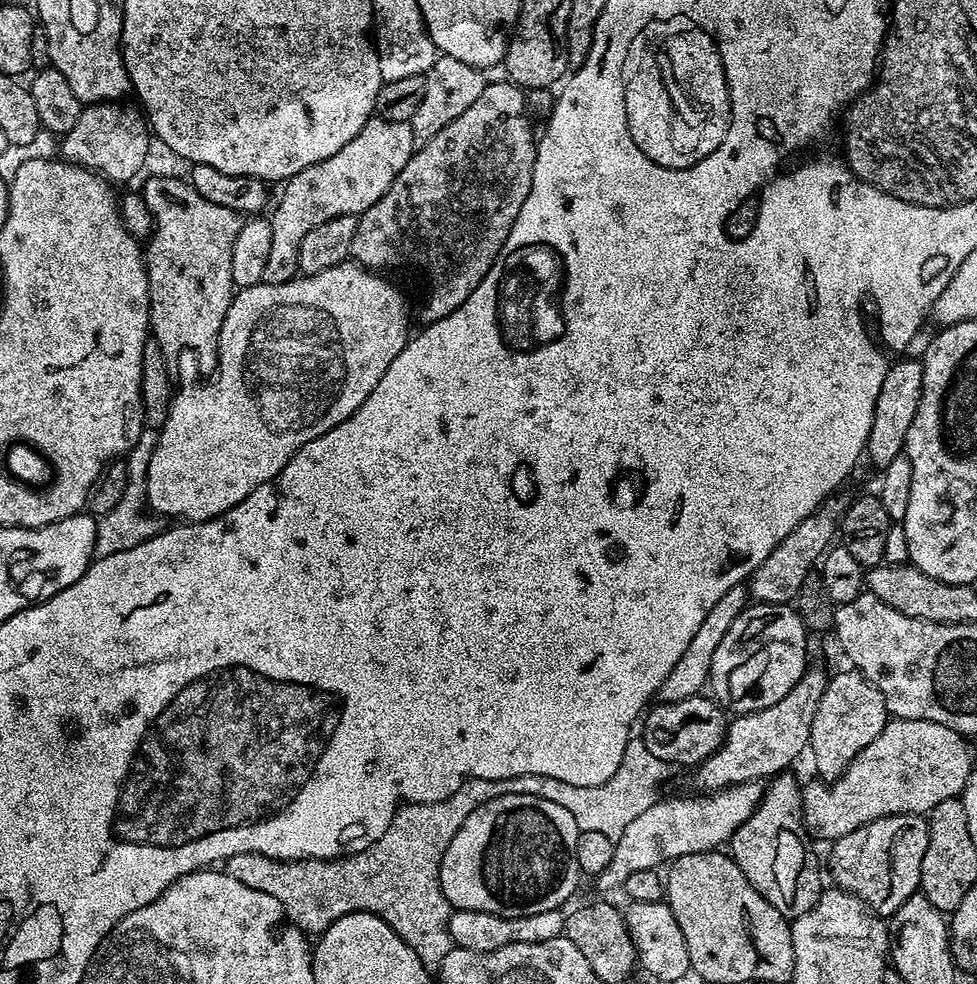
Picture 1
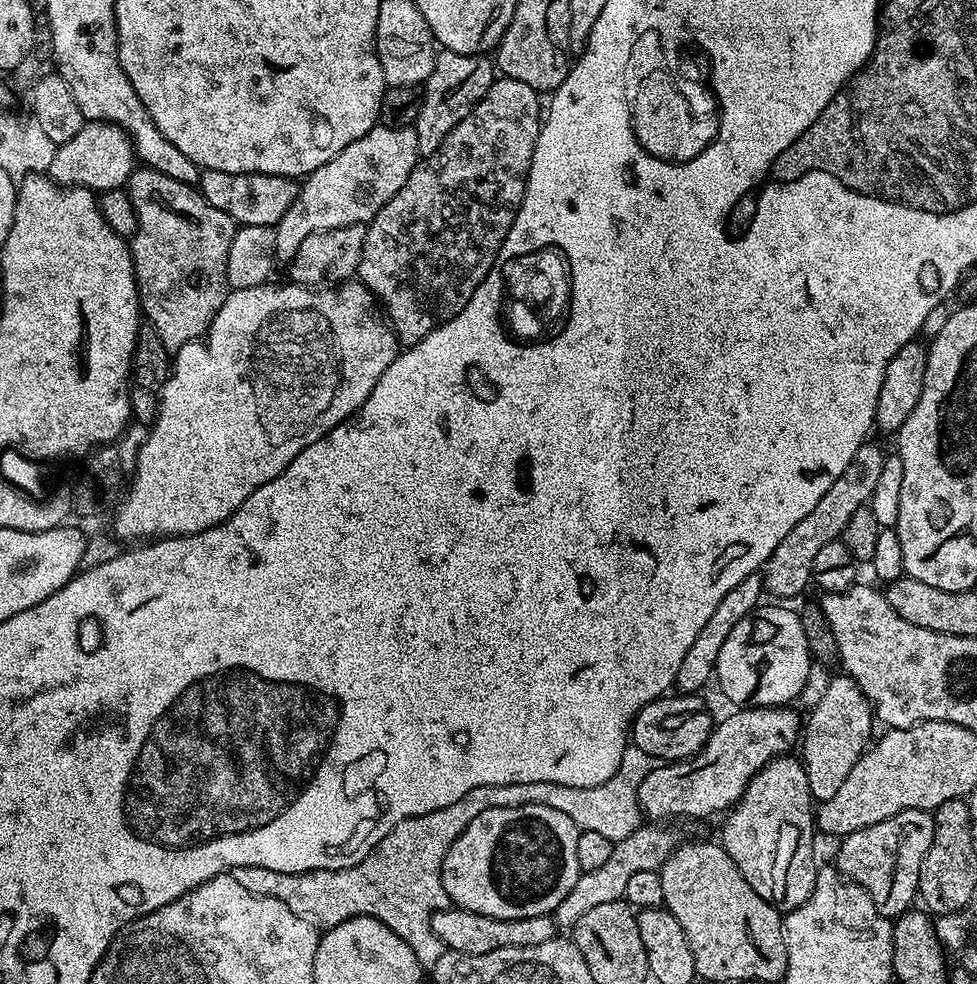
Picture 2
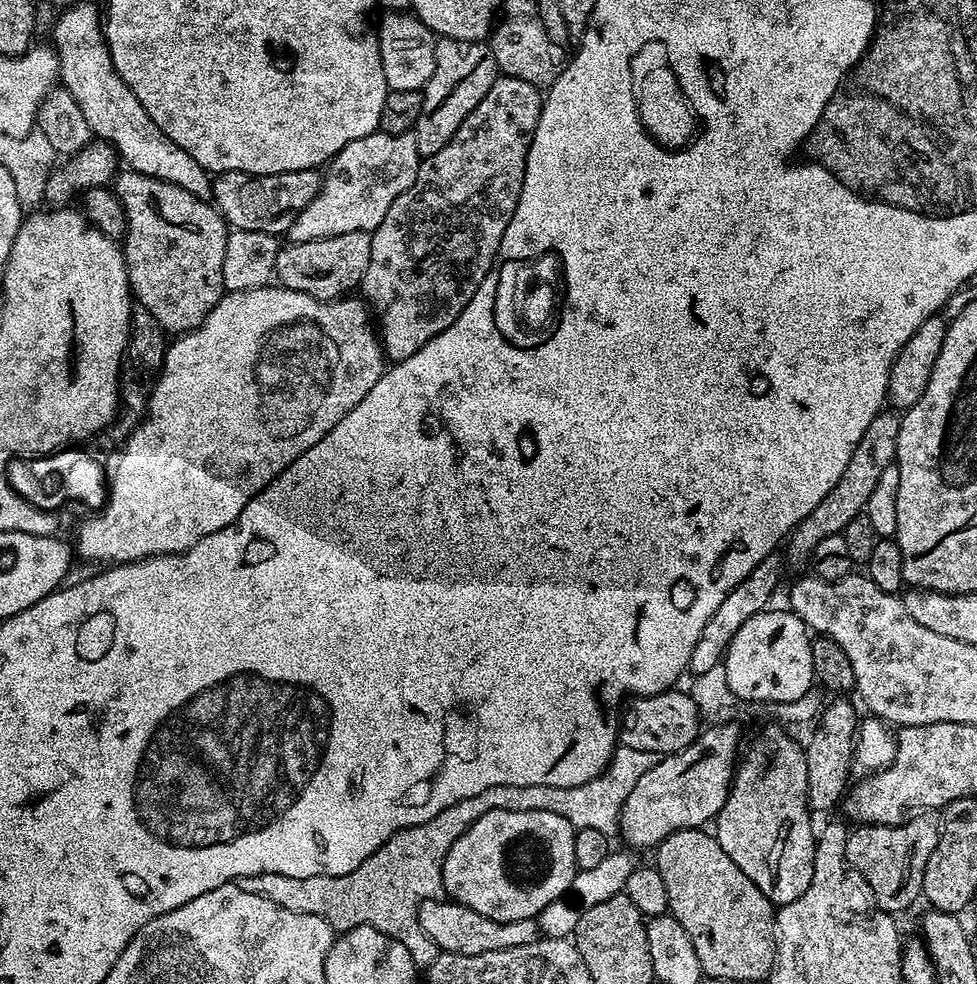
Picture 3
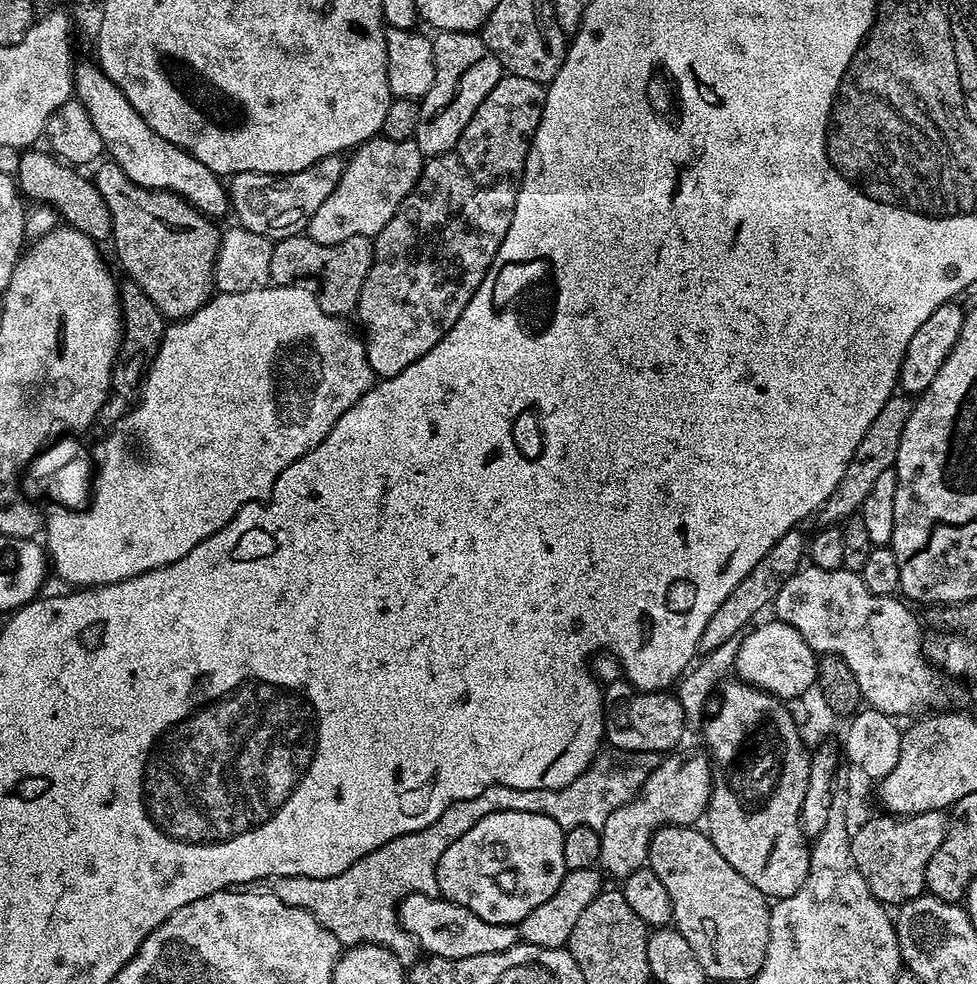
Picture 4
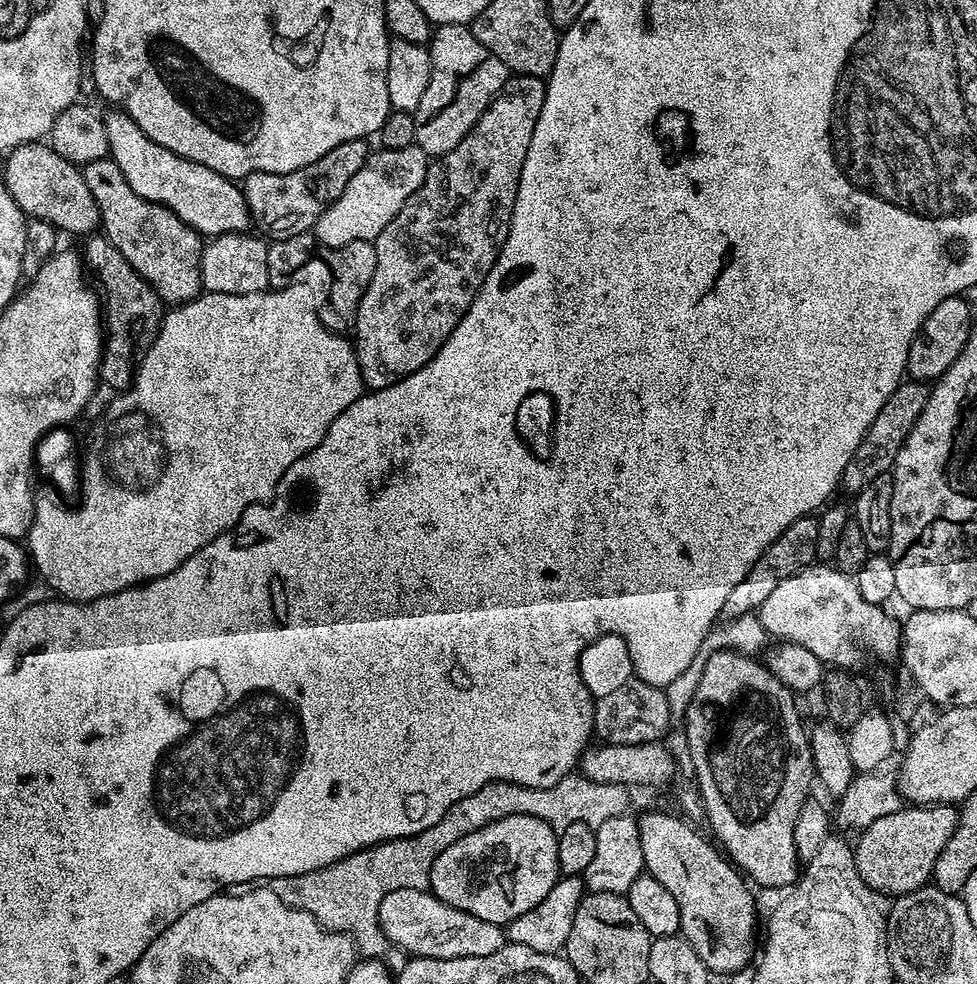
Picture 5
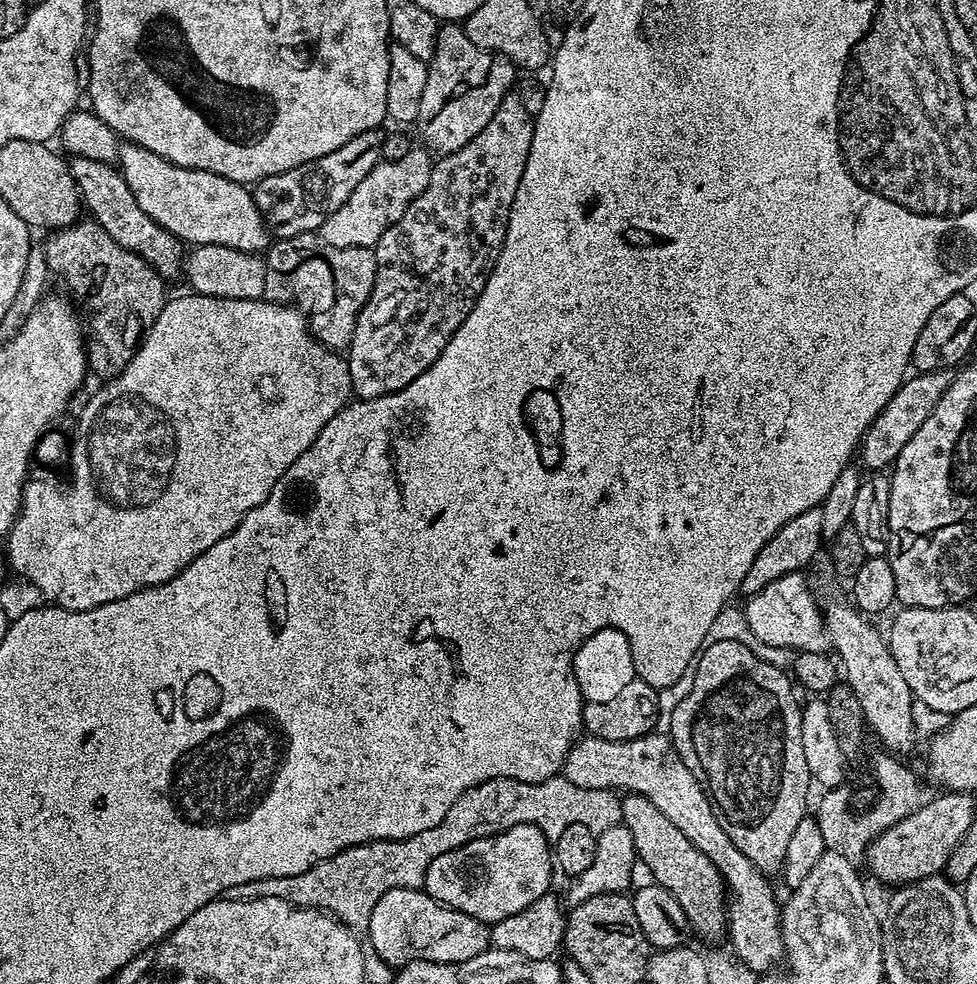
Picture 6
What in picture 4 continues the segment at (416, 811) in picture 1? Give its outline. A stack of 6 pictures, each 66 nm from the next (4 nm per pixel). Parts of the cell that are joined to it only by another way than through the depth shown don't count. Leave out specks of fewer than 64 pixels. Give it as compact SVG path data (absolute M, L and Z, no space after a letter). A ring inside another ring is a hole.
M634 764L624 769L616 768L614 770L591 768L579 775L574 782L570 782L569 786L555 788L554 790L516 790L514 786L495 784L486 790L482 790L482 794L478 794L474 798L454 802L449 808L442 810L440 817L434 822L430 822L430 826L426 826L417 832L402 834L398 838L378 846L378 850L366 854L358 862L354 862L354 866L350 866L350 870L346 870L342 874L330 878L277 876L271 881L270 891L279 900L286 902L286 906L294 906L298 910L306 910L310 913L320 925L326 930L330 930L330 934L336 936L341 945L380 944L383 948L390 949L400 959L401 964L411 966L422 959L422 949L416 943L416 939L409 932L404 931L403 926L400 924L398 905L400 901L405 900L407 896L413 896L416 892L433 898L440 896L438 878L436 877L438 862L442 858L442 854L446 854L446 850L450 846L454 846L454 842L458 842L458 838L462 838L462 834L466 834L466 830L470 830L470 826L482 822L482 818L486 818L486 814L528 812L546 814L547 817L554 818L560 828L565 830L574 826L586 825L599 831L614 810L635 796L639 787L644 784L649 771L649 765L644 764Z

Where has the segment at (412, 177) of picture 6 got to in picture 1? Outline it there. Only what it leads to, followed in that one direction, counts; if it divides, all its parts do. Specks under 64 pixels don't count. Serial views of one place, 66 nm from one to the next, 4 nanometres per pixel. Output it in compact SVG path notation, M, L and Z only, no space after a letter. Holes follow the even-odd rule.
M373 118L338 150L322 162L294 174L283 185L284 193L270 212L274 230L274 246L270 246L270 258L266 261L263 283L285 284L297 275L299 259L298 246L314 226L330 222L339 216L359 217L361 212L370 210L386 190L402 174L402 166L410 162L416 143L412 137L409 122L390 122Z

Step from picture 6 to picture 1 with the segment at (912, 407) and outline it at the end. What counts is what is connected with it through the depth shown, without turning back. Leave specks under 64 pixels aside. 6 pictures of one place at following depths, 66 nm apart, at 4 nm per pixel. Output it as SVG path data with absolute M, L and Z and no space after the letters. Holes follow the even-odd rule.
M833 494L824 501L823 505L807 516L807 518L797 526L793 532L786 534L782 542L756 567L747 581L746 587L751 599L757 604L786 604L791 605L795 601L798 590L802 590L802 582L806 582L809 572L817 567L818 561L828 551L832 540L838 536L838 525L843 521L846 511L845 501L839 500L839 495Z

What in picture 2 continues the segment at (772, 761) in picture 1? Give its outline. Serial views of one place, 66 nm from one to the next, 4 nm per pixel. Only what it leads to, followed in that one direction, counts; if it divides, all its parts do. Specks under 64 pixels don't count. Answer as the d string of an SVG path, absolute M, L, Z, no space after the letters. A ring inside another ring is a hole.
M792 706L741 707L713 727L710 738L687 760L664 762L643 778L637 802L649 821L672 822L679 816L724 814L740 799L746 786L778 756L791 753L802 736L802 716Z

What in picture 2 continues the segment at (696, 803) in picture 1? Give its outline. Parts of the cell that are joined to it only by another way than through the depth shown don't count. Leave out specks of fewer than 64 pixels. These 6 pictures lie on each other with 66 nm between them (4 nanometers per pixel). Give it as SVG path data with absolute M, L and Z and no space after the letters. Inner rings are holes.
M648 822L634 829L626 838L613 843L610 859L599 870L581 872L578 882L574 882L574 890L562 898L556 907L554 919L561 929L570 930L586 910L594 906L602 906L602 902L614 902L624 899L626 882L630 874L638 874L642 870L659 872L666 858L673 852L678 843L678 837L671 832L671 827L661 826L656 822Z

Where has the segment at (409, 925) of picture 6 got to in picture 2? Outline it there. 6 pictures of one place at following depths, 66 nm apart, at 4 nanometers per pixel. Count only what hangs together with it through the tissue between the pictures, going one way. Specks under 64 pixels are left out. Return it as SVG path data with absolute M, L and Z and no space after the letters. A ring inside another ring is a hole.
M449 906L443 912L436 912L432 915L432 929L444 943L445 949L473 956L474 954L490 954L490 950L499 948L538 946L557 935L558 925L551 915L503 920L474 914L465 908Z

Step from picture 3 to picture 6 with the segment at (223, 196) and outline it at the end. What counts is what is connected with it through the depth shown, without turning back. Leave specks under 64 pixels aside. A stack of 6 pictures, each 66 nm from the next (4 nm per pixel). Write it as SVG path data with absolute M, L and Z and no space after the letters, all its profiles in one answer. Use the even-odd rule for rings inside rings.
M380 130L363 132L338 146L338 150L322 154L322 158L256 181L251 194L269 233L285 240L298 234L316 232L322 222L326 222L326 218L330 218L330 214L350 198L358 182L362 182L362 178L366 178L366 174L380 163L384 138L385 133Z

